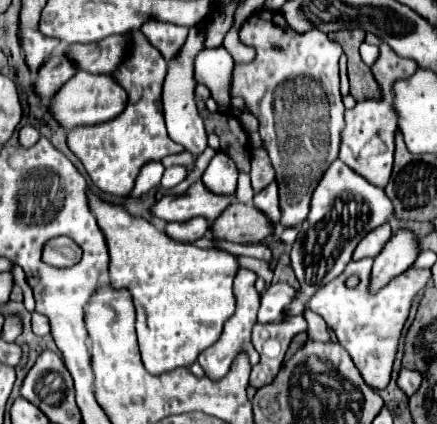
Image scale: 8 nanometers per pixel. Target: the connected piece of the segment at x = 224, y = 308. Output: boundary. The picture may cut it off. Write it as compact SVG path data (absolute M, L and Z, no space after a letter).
M88 193L88 203L106 237L110 253L112 289L128 289L136 309L136 334L140 343L142 363L148 373L162 375L178 367L190 367L198 355L210 347L222 333L224 321L234 313L232 279L238 269L234 255L218 249L200 249L196 245L176 243L162 229L146 219L132 219L122 207L110 205Z

